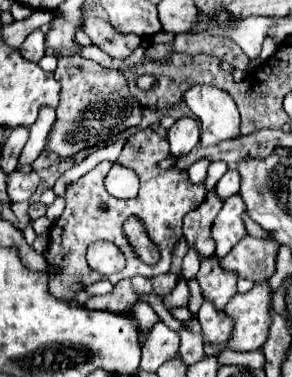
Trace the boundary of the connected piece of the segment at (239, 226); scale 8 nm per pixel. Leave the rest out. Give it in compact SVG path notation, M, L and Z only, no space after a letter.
M233 194L225 200L219 216L215 218L211 234L217 242L215 254L219 258L227 256L231 252L231 248L243 236L247 236L247 228L245 228L245 222L243 222L243 212L245 212L245 202L241 200L241 194Z

